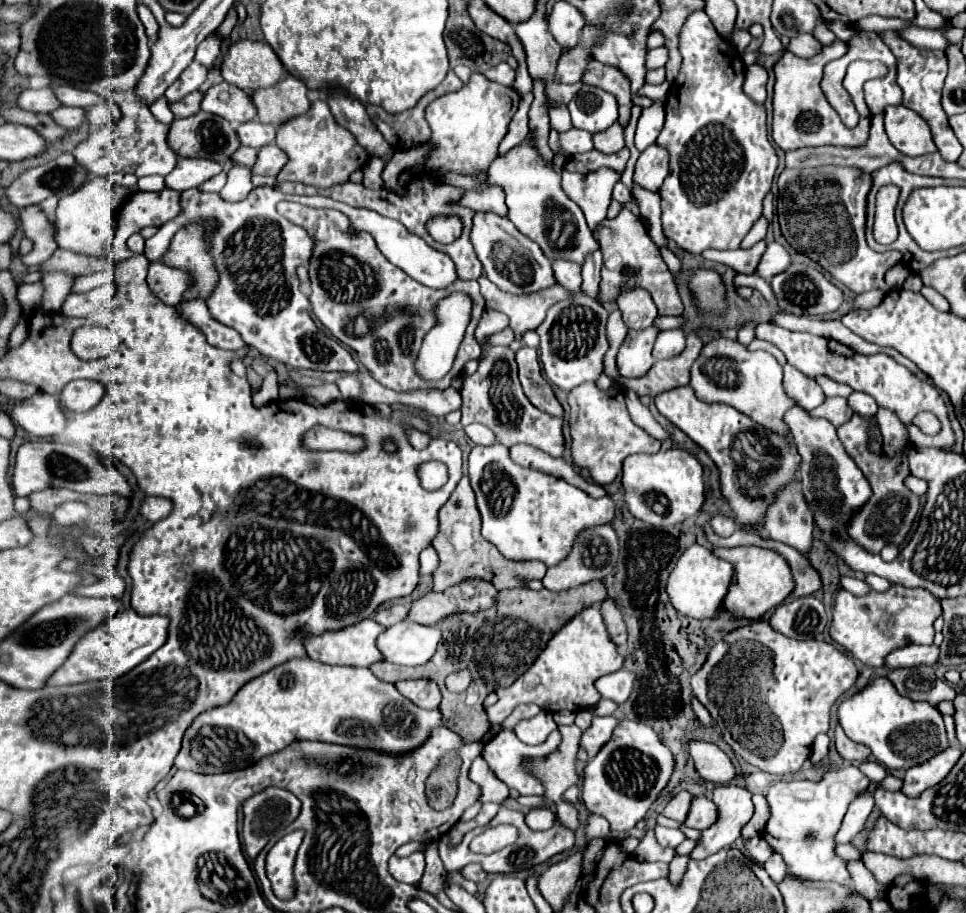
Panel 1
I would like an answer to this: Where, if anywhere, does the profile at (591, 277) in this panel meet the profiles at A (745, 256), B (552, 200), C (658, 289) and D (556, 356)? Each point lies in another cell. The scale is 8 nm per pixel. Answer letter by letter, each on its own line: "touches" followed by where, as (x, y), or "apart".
A: apart
B: touches (588, 253)
C: touches (600, 272)
D: touches (588, 295)

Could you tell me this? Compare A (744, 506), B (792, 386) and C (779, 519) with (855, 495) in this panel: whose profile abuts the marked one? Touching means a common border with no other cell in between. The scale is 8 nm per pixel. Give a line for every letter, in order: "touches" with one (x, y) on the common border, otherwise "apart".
A: touches (800, 459)
B: touches (803, 408)
C: touches (807, 503)

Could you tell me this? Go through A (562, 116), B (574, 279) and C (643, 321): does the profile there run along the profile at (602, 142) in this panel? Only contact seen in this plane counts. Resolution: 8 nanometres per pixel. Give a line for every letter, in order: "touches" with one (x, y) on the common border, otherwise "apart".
A: apart
B: apart
C: apart

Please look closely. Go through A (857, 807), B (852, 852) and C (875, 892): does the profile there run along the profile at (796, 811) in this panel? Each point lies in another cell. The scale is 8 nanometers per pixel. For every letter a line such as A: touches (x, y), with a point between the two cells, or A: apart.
A: touches (841, 821)
B: touches (839, 855)
C: touches (850, 873)

